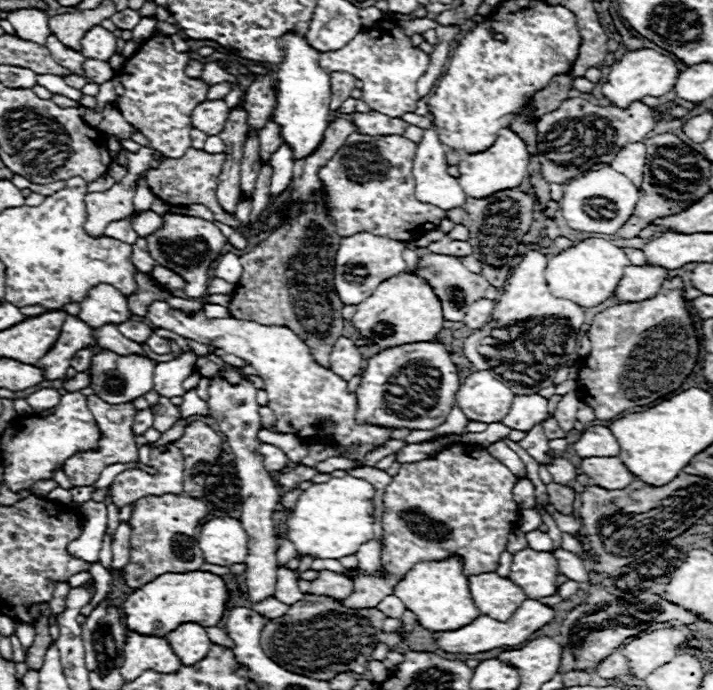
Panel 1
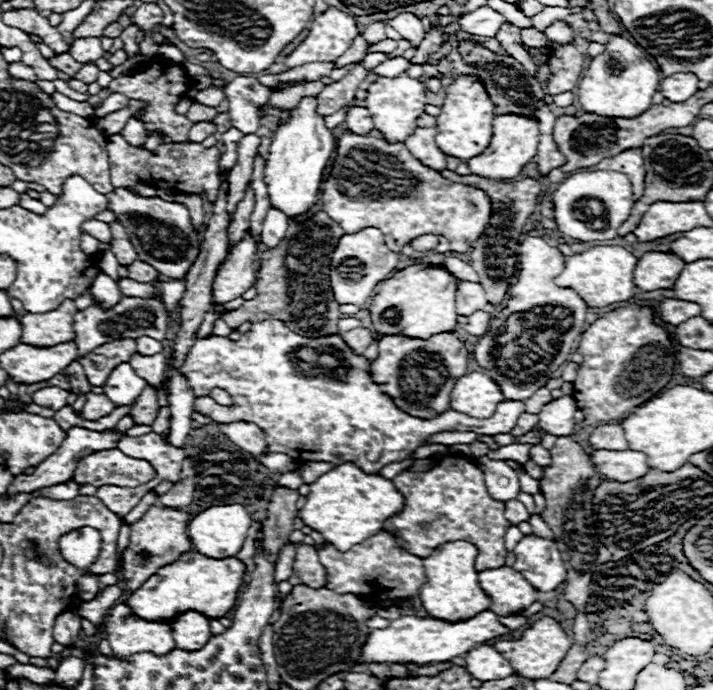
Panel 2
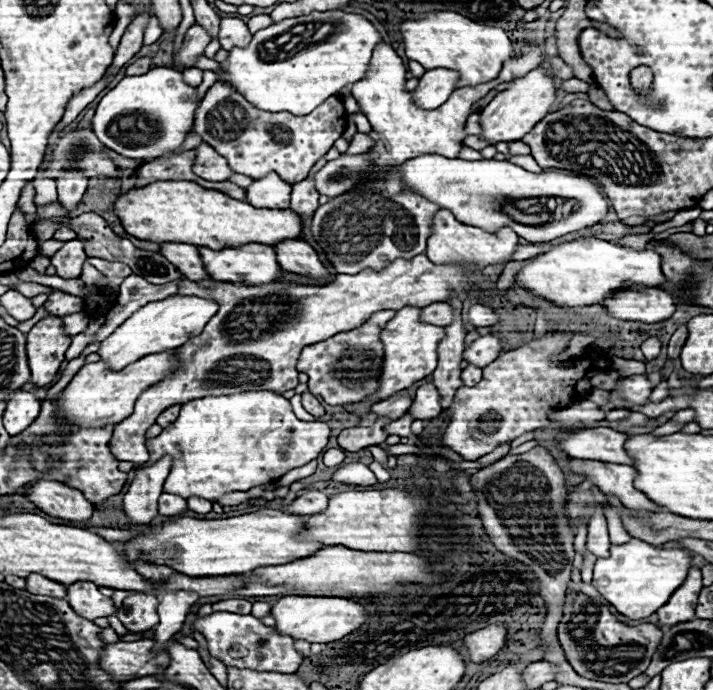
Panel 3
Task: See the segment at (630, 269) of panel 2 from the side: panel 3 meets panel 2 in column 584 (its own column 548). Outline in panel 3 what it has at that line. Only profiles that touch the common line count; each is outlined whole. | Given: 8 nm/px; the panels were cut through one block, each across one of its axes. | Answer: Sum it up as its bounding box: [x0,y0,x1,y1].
[514,238,664,308]

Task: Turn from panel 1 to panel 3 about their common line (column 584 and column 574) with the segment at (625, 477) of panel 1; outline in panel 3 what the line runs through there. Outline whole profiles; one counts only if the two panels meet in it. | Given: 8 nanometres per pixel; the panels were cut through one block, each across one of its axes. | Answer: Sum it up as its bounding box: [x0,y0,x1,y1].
[568,458,660,512]

